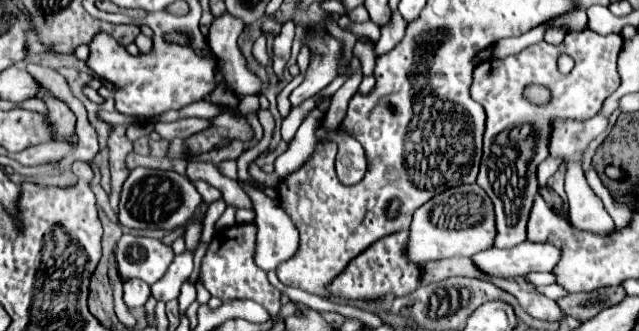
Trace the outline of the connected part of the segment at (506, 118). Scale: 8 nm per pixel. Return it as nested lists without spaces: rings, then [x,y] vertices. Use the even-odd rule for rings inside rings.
[[[589,28],[579,30],[579,32],[567,32],[565,40],[559,46],[539,42],[533,46],[523,48],[519,54],[507,56],[503,60],[485,60],[473,70],[473,84],[471,84],[471,98],[483,104],[489,122],[485,124],[485,134],[483,134],[483,158],[481,158],[481,170],[477,184],[487,192],[495,206],[495,246],[499,248],[511,248],[519,242],[525,240],[525,224],[529,218],[529,208],[533,206],[533,196],[537,194],[537,164],[543,162],[549,152],[547,152],[547,138],[549,138],[549,120],[553,118],[577,118],[585,120],[591,118],[599,112],[603,100],[611,96],[619,84],[619,72],[617,72],[617,56],[619,48],[623,48],[623,38],[621,34],[607,34],[601,36]],[[561,54],[567,54],[575,60],[575,66],[569,74],[561,74],[557,68],[557,60]],[[529,82],[543,84],[551,90],[551,102],[549,106],[533,106],[527,100],[523,100],[523,88]]]

